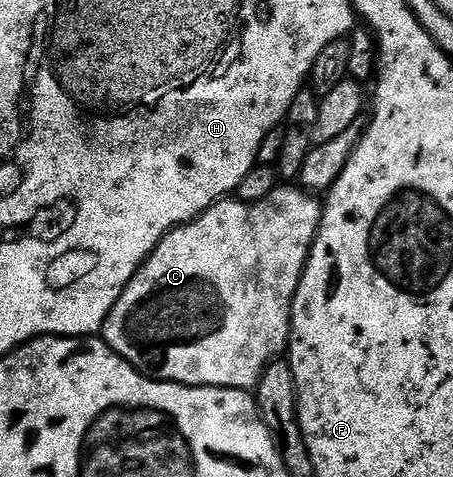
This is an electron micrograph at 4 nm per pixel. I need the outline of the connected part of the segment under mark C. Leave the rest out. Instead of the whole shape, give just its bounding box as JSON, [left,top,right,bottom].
[104,187,323,390]

